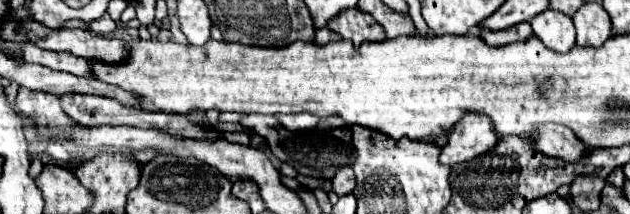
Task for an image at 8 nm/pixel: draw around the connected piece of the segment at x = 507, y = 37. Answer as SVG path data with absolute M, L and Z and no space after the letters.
M528 22L516 24L512 28L506 30L480 30L480 38L488 44L488 46L504 46L504 44L512 44L512 42L522 42L532 34L532 26Z

